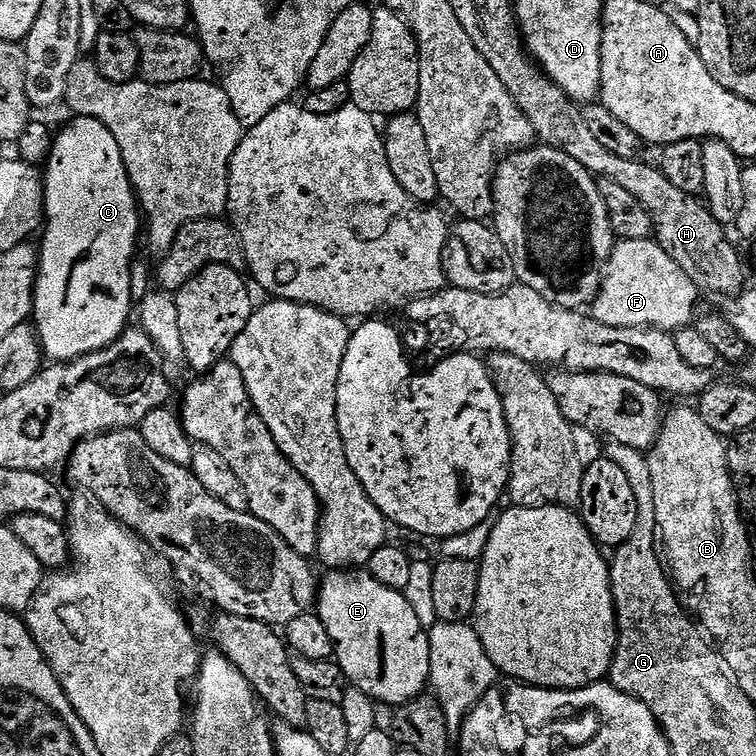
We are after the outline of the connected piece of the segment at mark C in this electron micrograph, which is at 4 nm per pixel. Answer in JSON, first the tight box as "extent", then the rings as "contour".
{"extent":[30,116,142,362],"contour":[[[76,116],[61,132],[55,133],[42,183],[44,237],[38,243],[38,271],[30,320],[43,355],[52,362],[67,362],[105,348],[129,327],[128,315],[134,312],[132,255],[136,252],[136,235],[142,232],[142,216],[114,134],[89,116]]]}

